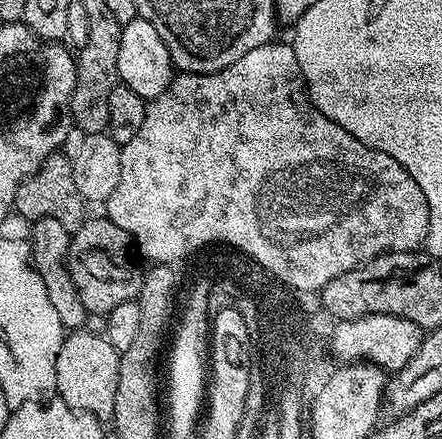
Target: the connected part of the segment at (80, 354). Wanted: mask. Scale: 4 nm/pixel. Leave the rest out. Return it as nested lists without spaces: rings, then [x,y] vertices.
[[[84,327],[68,332],[63,338],[63,346],[57,355],[54,392],[69,407],[96,417],[100,423],[113,418],[113,403],[117,395],[117,375],[121,354],[107,341],[106,336],[90,333]]]

